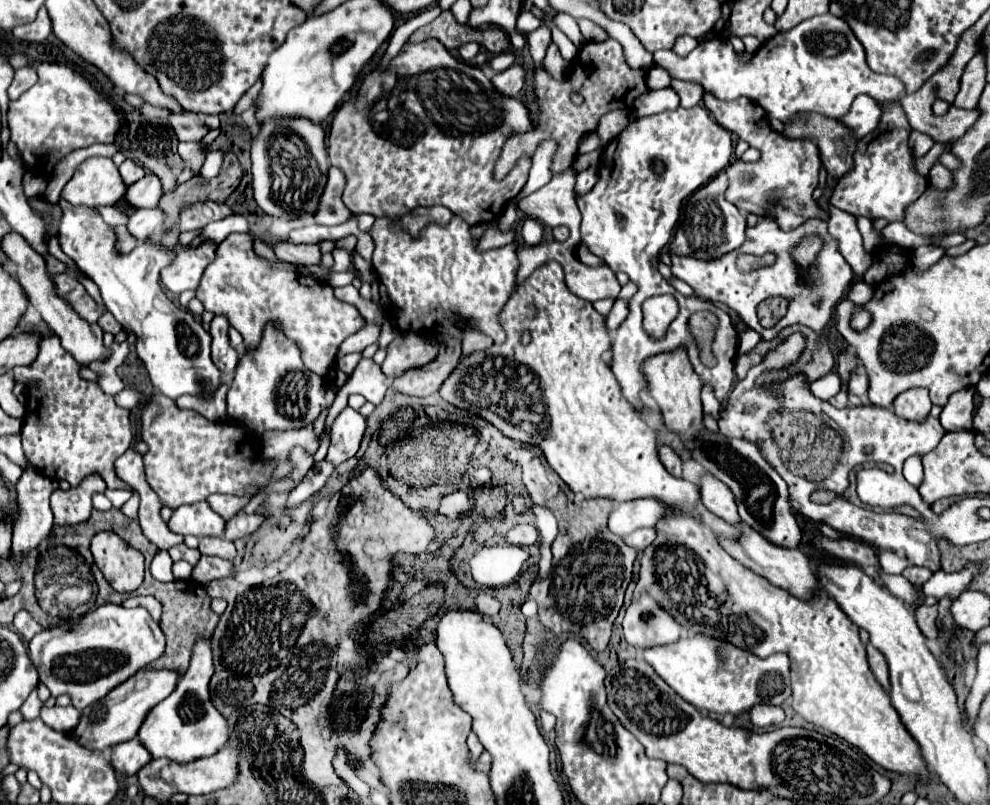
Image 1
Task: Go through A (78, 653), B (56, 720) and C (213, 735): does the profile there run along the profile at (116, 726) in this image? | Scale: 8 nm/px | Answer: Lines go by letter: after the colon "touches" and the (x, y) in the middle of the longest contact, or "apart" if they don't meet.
A: touches (112, 689)
B: touches (77, 722)
C: touches (155, 706)

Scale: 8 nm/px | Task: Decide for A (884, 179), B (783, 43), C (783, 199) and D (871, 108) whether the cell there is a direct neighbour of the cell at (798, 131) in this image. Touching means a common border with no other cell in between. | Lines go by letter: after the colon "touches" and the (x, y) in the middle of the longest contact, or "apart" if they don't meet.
A: touches (852, 160)
B: touches (813, 113)
C: touches (790, 137)
D: touches (847, 127)

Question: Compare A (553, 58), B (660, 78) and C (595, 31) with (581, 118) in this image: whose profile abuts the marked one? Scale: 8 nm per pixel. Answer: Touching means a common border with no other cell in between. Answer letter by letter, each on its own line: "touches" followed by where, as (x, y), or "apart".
A: touches (553, 76)
B: touches (646, 80)
C: touches (597, 41)

